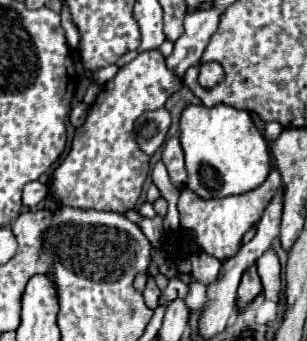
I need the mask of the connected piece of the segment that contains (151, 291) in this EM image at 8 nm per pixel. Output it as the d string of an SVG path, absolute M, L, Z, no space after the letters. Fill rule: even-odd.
M152 276L148 278L148 284L146 284L146 290L144 290L142 294L144 294L144 302L148 304L148 308L156 310L156 308L158 308L158 300L160 300L162 292L160 292L160 288L156 286L156 282L154 282L154 278L152 278Z

